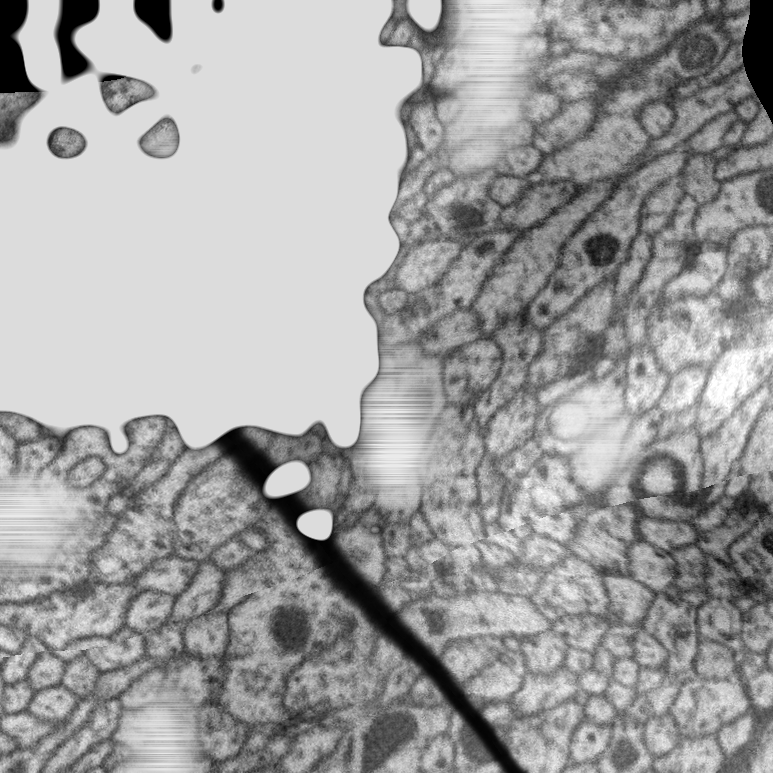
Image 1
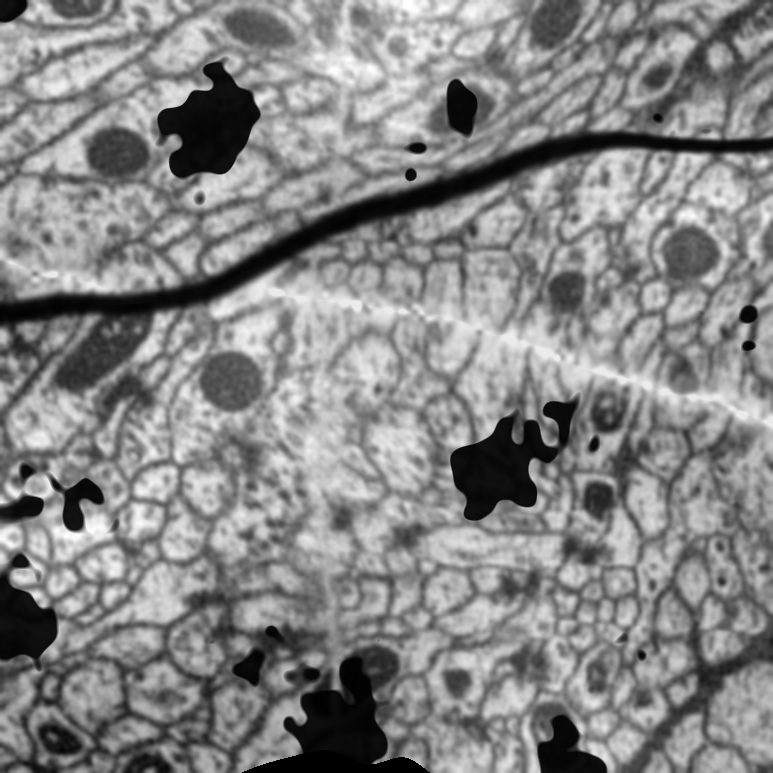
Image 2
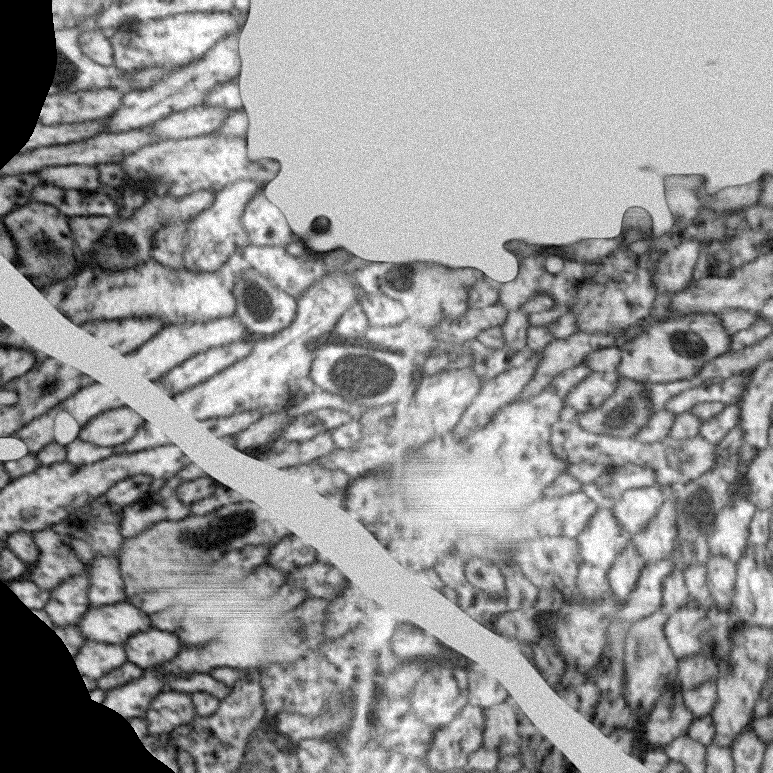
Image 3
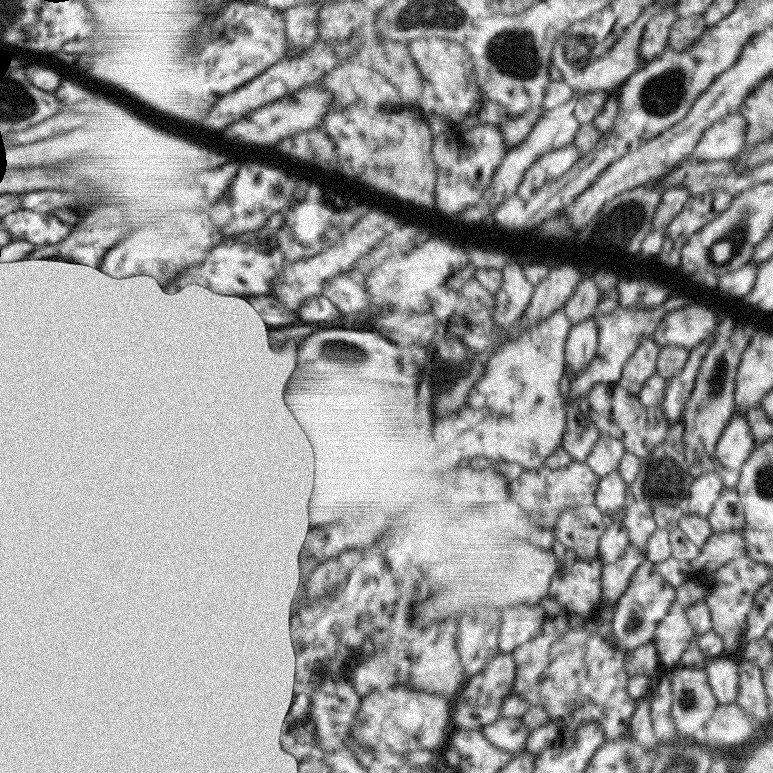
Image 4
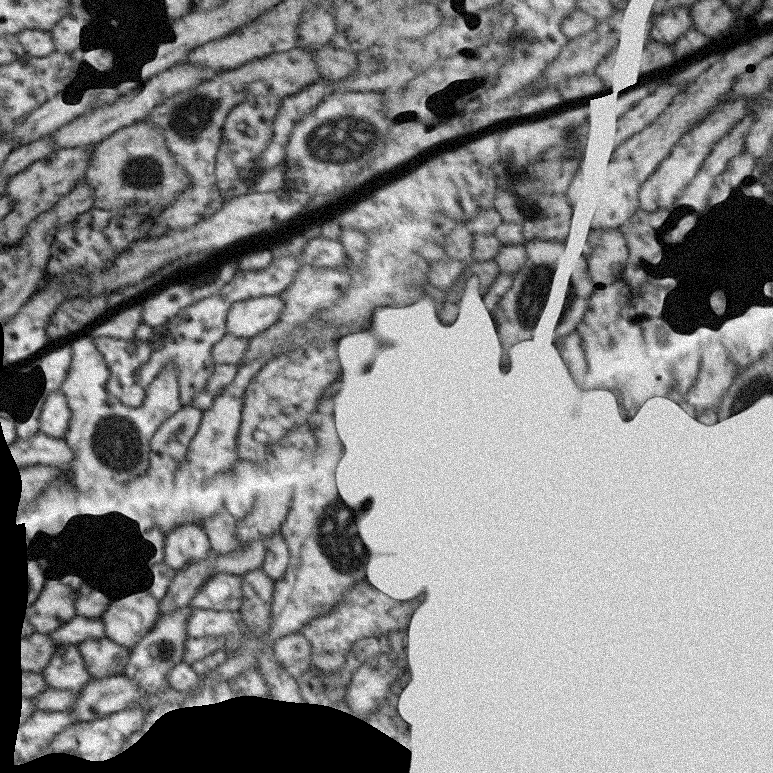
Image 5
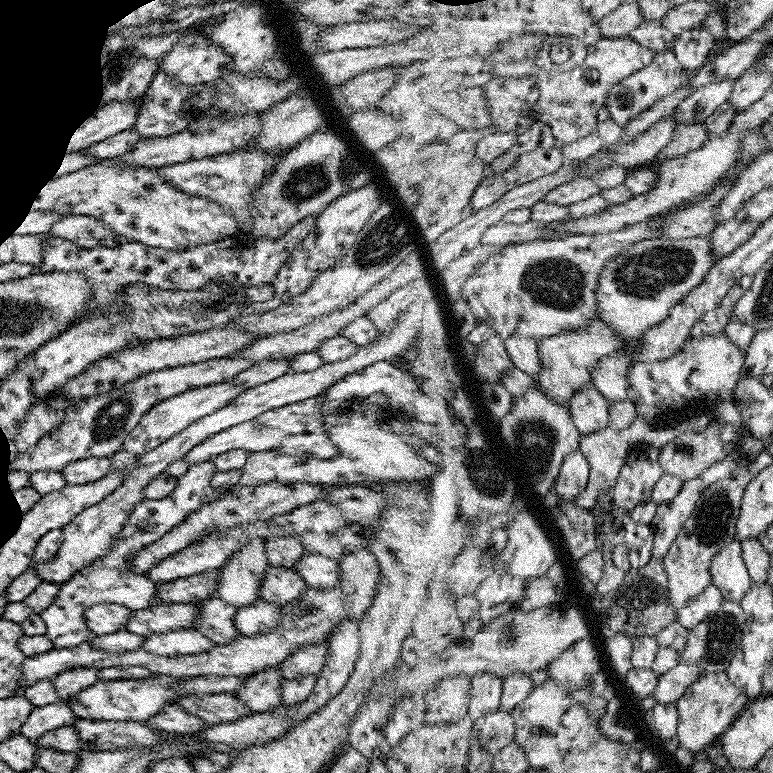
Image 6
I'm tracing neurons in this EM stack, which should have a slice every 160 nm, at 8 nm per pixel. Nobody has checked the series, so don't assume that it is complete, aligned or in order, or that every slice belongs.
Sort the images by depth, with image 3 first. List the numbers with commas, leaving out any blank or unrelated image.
3, 4, 6, 5, 1, 2

